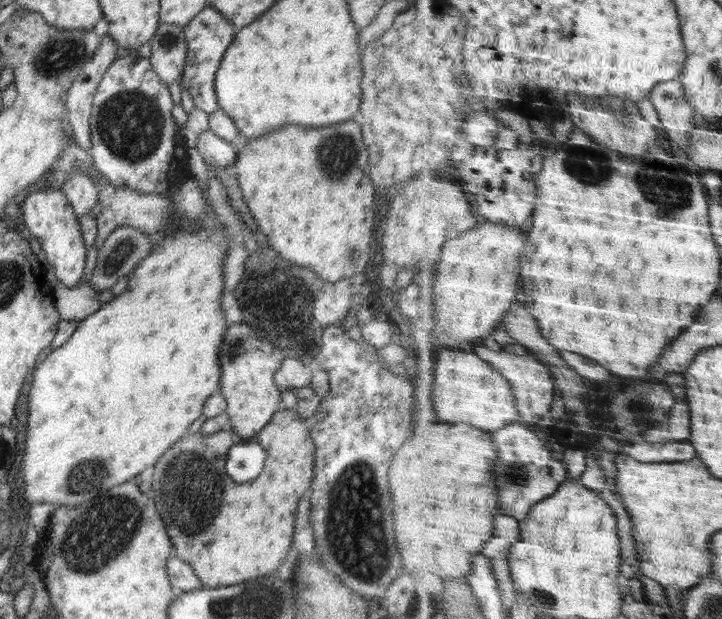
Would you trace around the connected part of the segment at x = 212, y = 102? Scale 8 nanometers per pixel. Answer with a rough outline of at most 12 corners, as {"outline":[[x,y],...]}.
{"outline":[[209,5],[183,26],[180,84],[194,106],[219,109],[215,74],[236,34]]}

